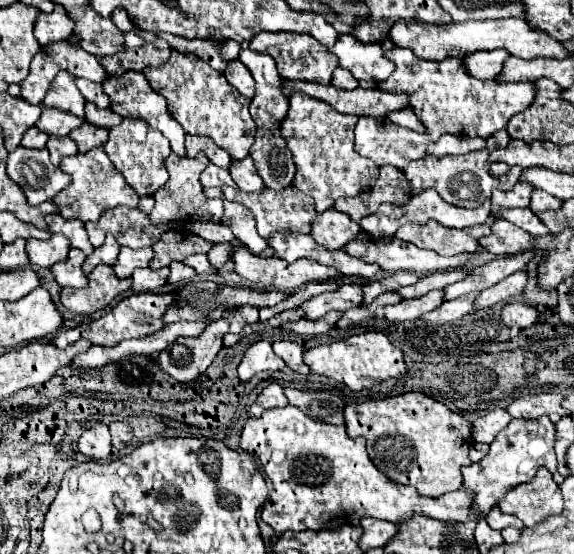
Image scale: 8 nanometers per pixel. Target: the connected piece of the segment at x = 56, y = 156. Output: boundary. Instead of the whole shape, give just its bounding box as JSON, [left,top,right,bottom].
[46,138,78,166]

